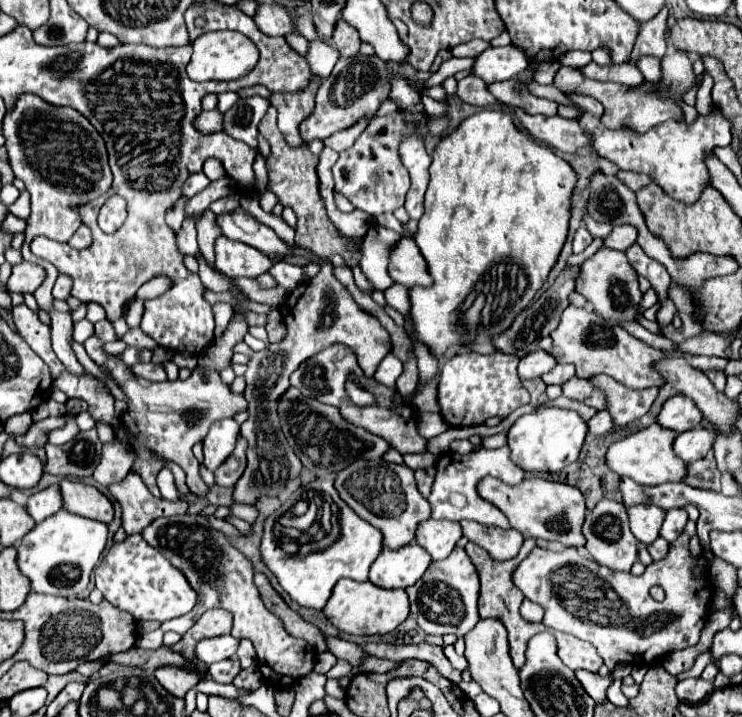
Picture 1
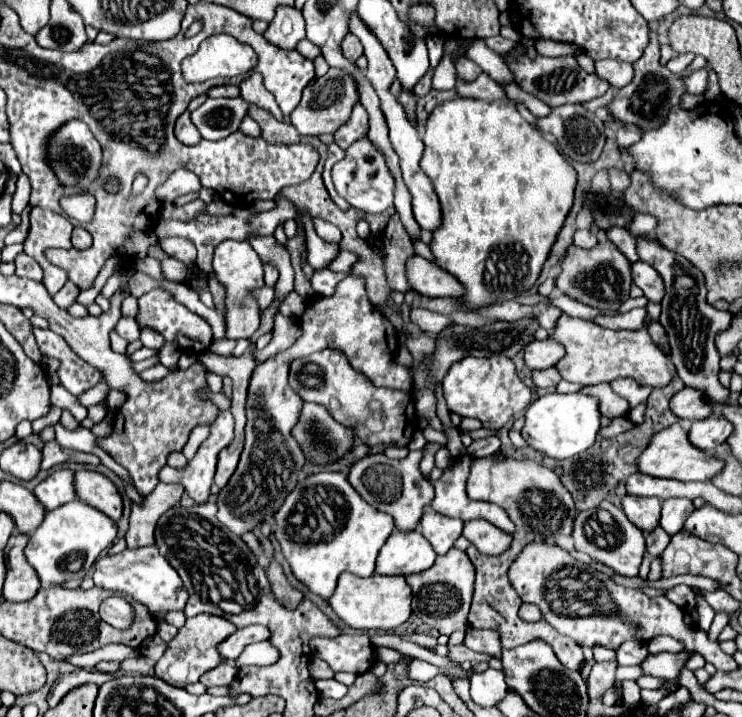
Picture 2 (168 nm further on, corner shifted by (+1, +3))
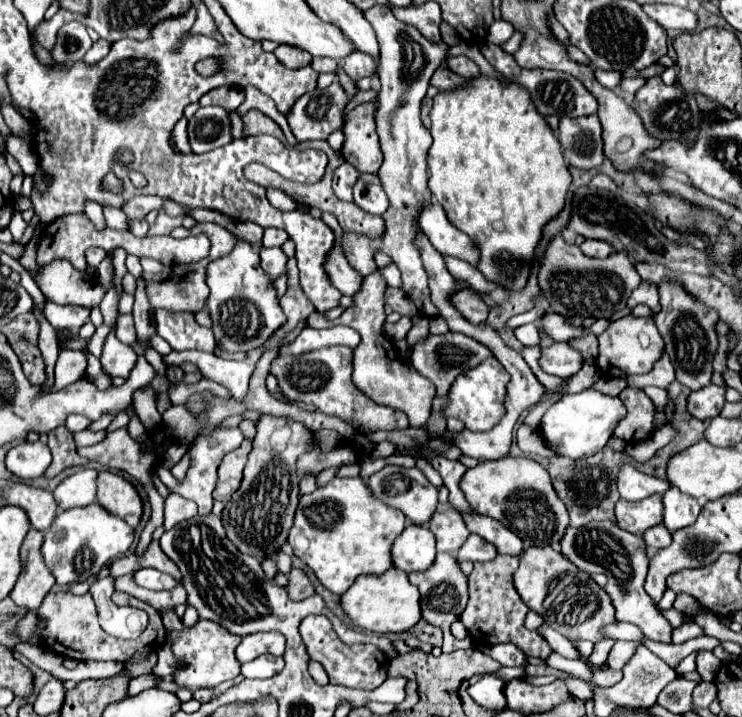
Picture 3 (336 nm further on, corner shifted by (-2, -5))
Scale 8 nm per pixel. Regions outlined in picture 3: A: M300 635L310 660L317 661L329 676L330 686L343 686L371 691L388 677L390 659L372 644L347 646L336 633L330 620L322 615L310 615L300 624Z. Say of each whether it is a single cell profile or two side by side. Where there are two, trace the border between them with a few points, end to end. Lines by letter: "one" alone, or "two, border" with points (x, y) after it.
A: one

